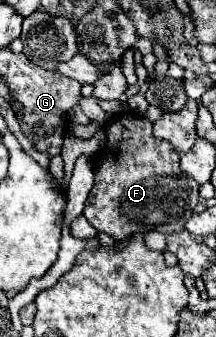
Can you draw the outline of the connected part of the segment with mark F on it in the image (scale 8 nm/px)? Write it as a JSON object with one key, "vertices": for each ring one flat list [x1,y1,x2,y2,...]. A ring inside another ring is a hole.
{"vertices":[[132,112,116,114,106,126,106,134,108,142,100,150,100,154,106,156,94,172,94,186,84,208,86,220,114,240,150,230,162,234,184,230,192,210,198,206,200,186,194,186,194,182,178,170,178,154,170,154,170,146,154,138,152,122]]}

